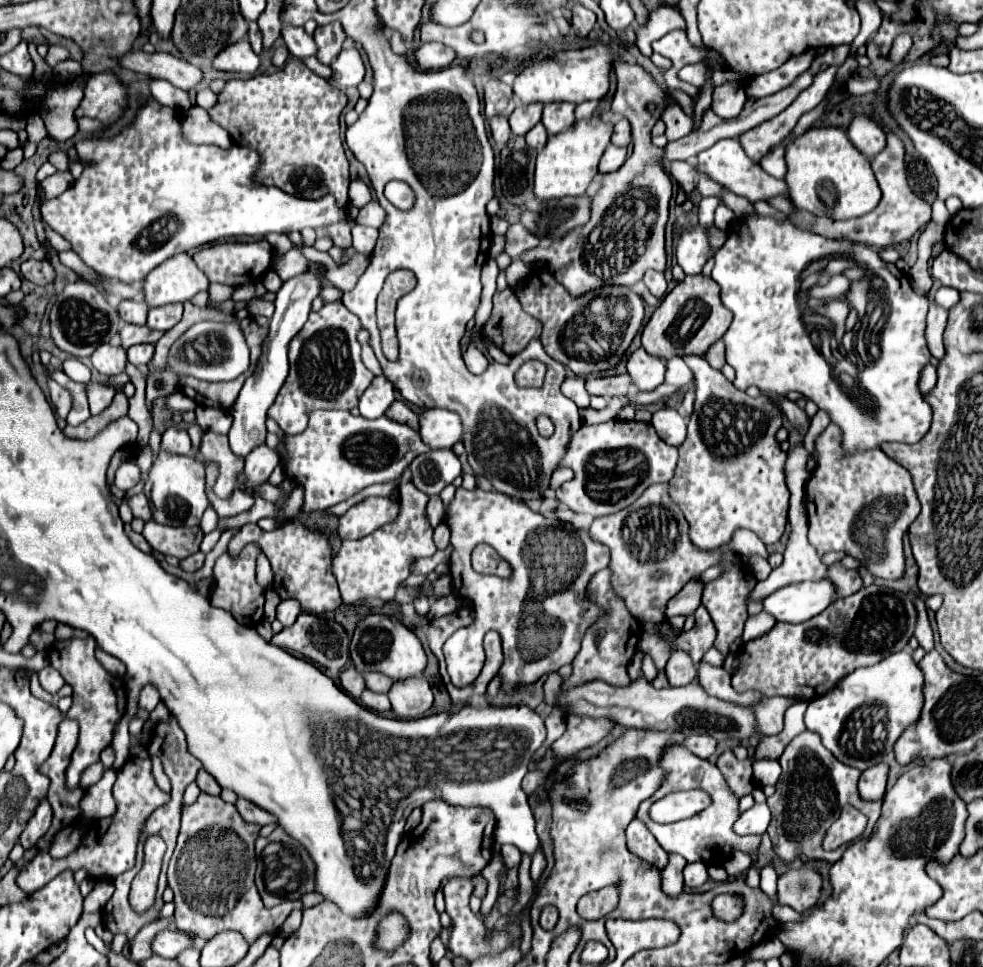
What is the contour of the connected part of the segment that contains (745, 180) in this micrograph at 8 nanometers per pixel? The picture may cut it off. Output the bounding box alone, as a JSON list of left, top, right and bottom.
[696,140,786,202]

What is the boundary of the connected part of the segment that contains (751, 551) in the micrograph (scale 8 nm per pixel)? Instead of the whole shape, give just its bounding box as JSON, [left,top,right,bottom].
[732,530,768,558]

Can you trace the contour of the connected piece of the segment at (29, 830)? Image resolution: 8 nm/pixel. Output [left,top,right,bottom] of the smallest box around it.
[20,798,52,848]

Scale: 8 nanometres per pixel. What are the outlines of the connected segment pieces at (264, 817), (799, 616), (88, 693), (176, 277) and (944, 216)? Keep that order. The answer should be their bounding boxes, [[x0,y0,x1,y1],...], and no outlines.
[[236,798,274,824],[764,582,834,622],[48,638,126,790],[144,254,210,306],[932,198,950,224]]

